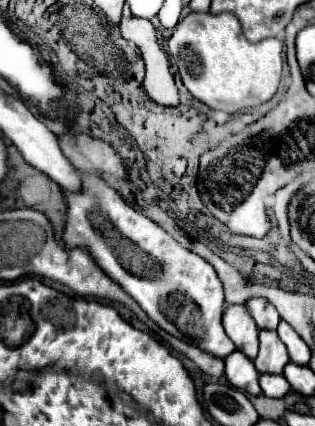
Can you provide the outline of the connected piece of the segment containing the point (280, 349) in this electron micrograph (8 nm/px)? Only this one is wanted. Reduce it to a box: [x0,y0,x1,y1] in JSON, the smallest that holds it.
[255,330,289,374]

